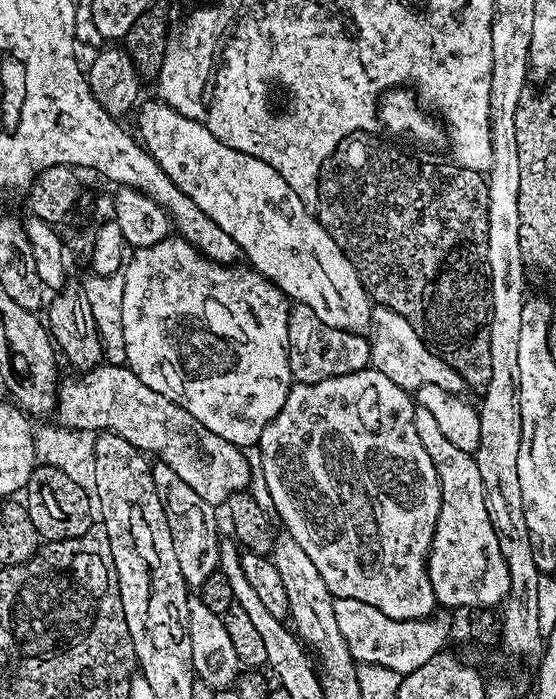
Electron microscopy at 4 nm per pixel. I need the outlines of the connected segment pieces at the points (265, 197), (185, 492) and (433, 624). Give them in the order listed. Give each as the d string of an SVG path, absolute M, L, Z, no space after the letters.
M155 103L139 109L138 136L170 182L206 218L218 222L234 238L243 259L261 276L277 284L289 301L314 310L326 326L363 333L372 324L374 301L350 258L330 238L313 209L290 190L290 182L274 166L262 162L262 158L242 154L242 150L218 142L206 126L178 114L168 104Z
M163 462L151 465L154 484L157 486L158 497L165 508L166 520L170 526L170 535L174 540L175 555L178 557L179 569L189 589L199 590L202 582L210 578L210 574L218 571L220 566L220 542L221 533L216 533L217 509L207 504L178 474Z
M337 597L333 601L333 606L339 632L346 638L352 659L357 663L386 666L387 669L394 670L401 676L405 676L424 666L430 658L436 657L447 645L445 642L448 636L448 628L436 620L437 618L429 618L427 620L389 620L386 618L386 614L382 614L374 606L369 606L366 602L360 602L358 599Z

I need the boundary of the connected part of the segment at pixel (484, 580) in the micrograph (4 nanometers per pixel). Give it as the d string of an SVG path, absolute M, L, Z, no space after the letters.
M417 407L416 429L418 438L422 438L422 446L426 446L426 454L430 454L430 462L434 462L440 479L440 513L432 535L432 546L428 549L428 577L436 595L436 603L443 607L445 604L448 608L464 608L463 610L495 609L503 605L510 590L510 570L506 570L506 558L502 558L502 546L498 546L498 534L486 510L484 483L482 474L478 474L475 455L458 450L458 446L452 445L442 434L442 429L431 416L430 410Z

